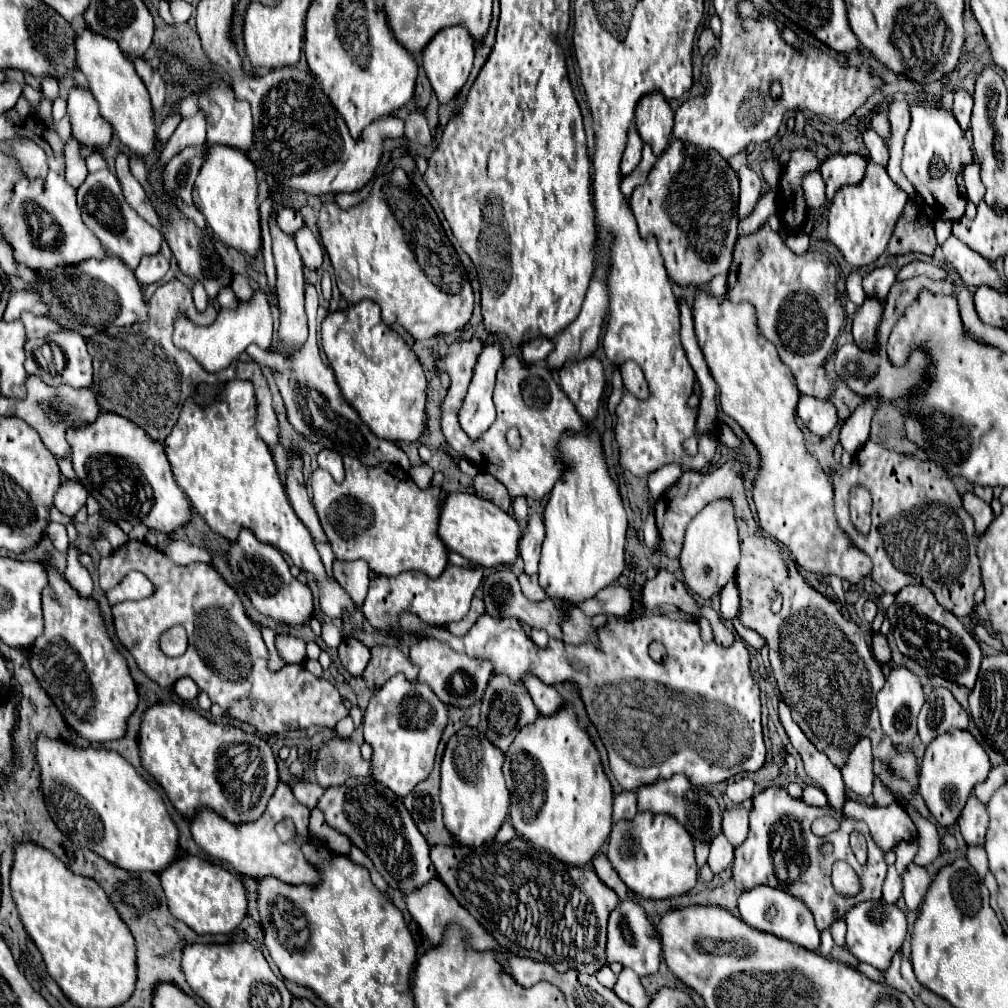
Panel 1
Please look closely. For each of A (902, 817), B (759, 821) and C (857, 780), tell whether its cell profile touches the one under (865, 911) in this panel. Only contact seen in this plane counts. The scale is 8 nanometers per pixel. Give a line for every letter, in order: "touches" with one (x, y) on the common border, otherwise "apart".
A: apart
B: touches (860, 902)
C: apart

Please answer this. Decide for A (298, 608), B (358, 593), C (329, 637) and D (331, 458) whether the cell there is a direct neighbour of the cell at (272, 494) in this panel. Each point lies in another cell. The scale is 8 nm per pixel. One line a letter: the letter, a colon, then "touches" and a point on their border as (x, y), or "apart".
A: touches (257, 539)
B: touches (345, 592)
C: touches (329, 619)
D: apart

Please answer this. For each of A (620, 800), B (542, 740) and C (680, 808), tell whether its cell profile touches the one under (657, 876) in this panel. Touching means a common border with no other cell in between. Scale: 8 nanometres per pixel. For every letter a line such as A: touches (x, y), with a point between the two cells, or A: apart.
A: touches (626, 818)
B: touches (609, 835)
C: touches (672, 817)

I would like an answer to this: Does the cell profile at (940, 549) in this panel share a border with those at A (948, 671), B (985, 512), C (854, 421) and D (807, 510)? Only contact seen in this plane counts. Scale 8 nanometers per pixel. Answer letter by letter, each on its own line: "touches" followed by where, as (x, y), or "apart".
A: touches (934, 597)
B: touches (970, 515)
C: touches (861, 447)
D: touches (858, 549)

